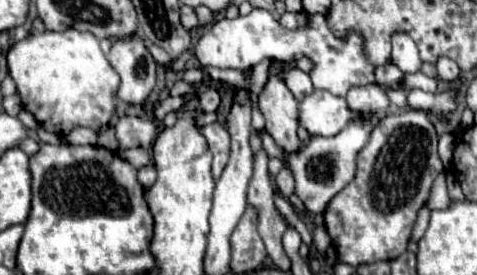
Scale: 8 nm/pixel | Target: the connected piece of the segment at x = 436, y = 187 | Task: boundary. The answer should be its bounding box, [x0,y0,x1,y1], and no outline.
[427,173,451,209]

